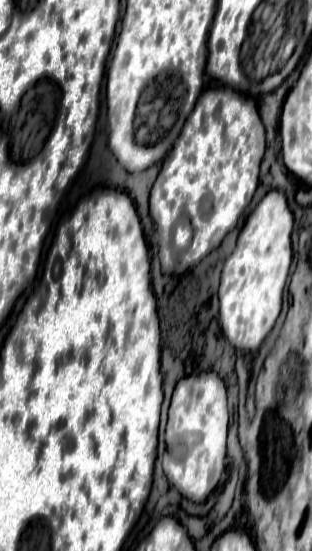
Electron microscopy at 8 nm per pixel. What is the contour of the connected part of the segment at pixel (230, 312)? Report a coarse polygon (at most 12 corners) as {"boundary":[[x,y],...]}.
{"boundary":[[271,188],[223,264],[219,324],[259,350],[281,312],[293,212]]}

